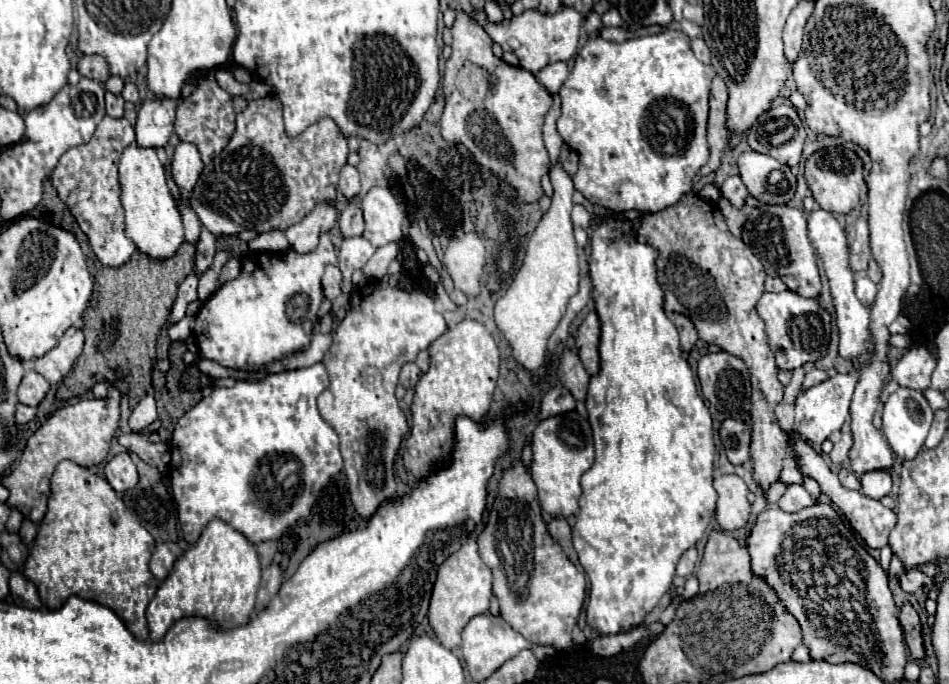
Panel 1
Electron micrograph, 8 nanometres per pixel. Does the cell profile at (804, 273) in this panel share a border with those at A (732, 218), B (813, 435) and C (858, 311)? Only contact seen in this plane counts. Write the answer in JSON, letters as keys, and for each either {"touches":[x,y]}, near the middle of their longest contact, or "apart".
{"A":{"touches":[745,222]},"B":"apart","C":{"touches":[809,236]}}

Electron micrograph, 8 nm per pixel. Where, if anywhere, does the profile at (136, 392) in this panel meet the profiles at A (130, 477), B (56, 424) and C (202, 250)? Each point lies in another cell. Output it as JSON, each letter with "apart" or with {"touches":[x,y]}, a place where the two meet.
{"A":"apart","B":{"touches":[73,398]},"C":{"touches":[194,258]}}

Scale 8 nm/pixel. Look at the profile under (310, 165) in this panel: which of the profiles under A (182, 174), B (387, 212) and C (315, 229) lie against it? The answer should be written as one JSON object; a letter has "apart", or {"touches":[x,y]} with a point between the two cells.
{"A":{"touches":[198,179]},"B":"apart","C":{"touches":[310,211]}}

